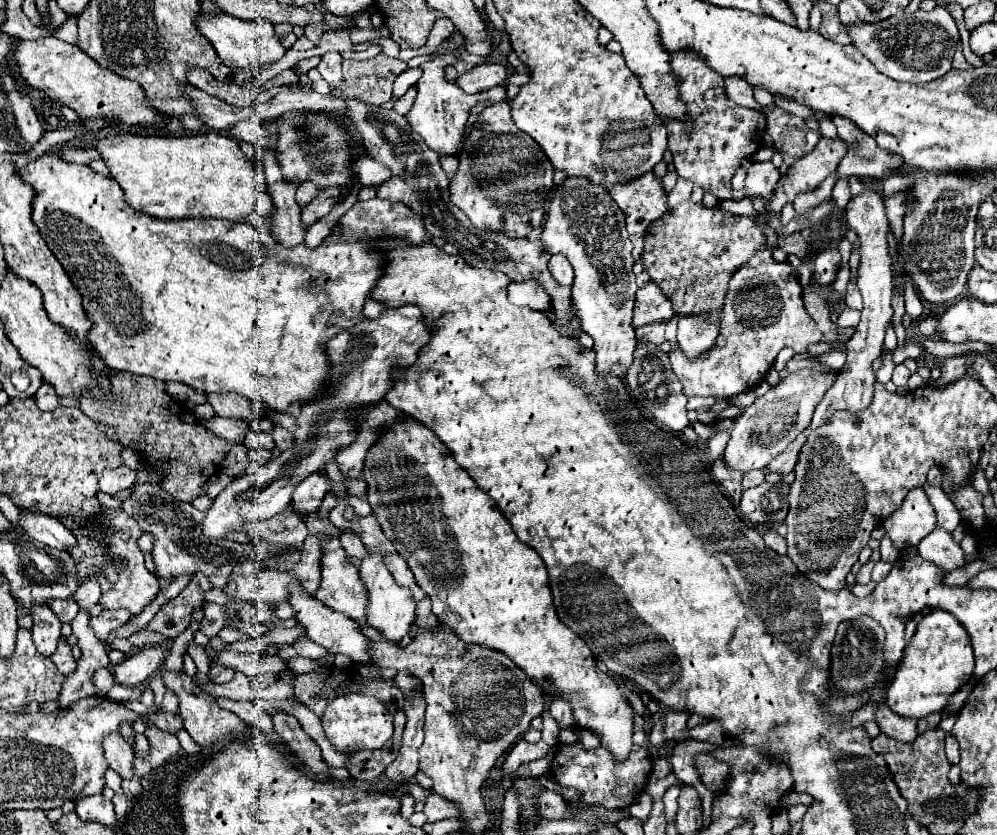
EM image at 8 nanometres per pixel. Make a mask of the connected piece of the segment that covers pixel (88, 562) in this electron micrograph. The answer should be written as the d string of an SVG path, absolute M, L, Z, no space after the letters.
M103 506L101 510L101 516L93 516L89 520L75 520L69 516L59 518L59 522L77 538L77 546L69 550L75 560L77 584L81 586L81 582L91 576L91 570L99 568L95 580L101 586L101 604L105 608L127 608L131 614L137 614L159 592L159 582L145 568L143 554L135 544L143 532L141 528L137 528L137 522L131 520L131 516L127 516L123 510L113 510L109 506Z

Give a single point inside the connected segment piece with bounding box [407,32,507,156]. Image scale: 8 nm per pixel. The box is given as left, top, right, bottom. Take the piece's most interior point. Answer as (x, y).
(441, 108)

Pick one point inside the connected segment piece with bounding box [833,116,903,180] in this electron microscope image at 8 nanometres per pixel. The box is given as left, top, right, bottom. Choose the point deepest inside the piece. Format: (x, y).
(867, 160)

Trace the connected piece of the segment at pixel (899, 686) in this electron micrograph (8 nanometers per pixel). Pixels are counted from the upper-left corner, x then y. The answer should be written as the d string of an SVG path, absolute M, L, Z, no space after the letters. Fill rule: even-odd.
M931 610L919 620L917 632L903 652L897 672L887 688L885 704L901 718L913 720L921 720L933 712L943 712L949 706L949 698L961 688L961 684L971 680L973 668L973 648L965 628L961 628L949 612Z

